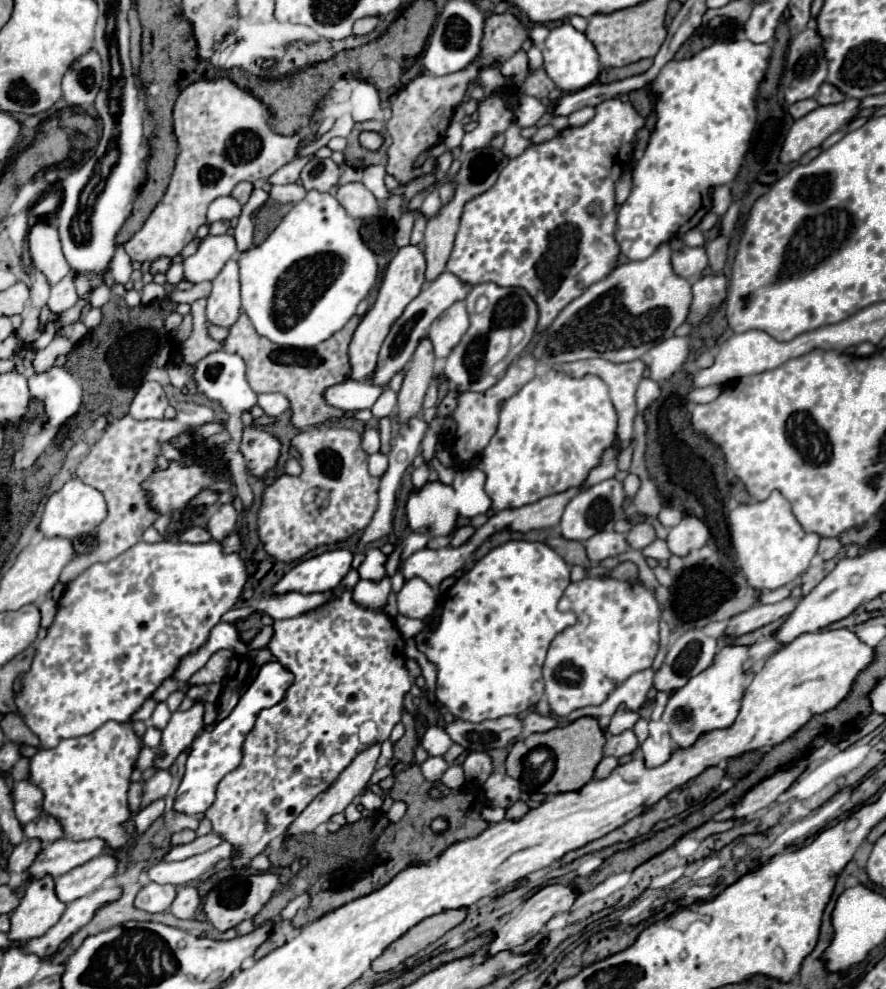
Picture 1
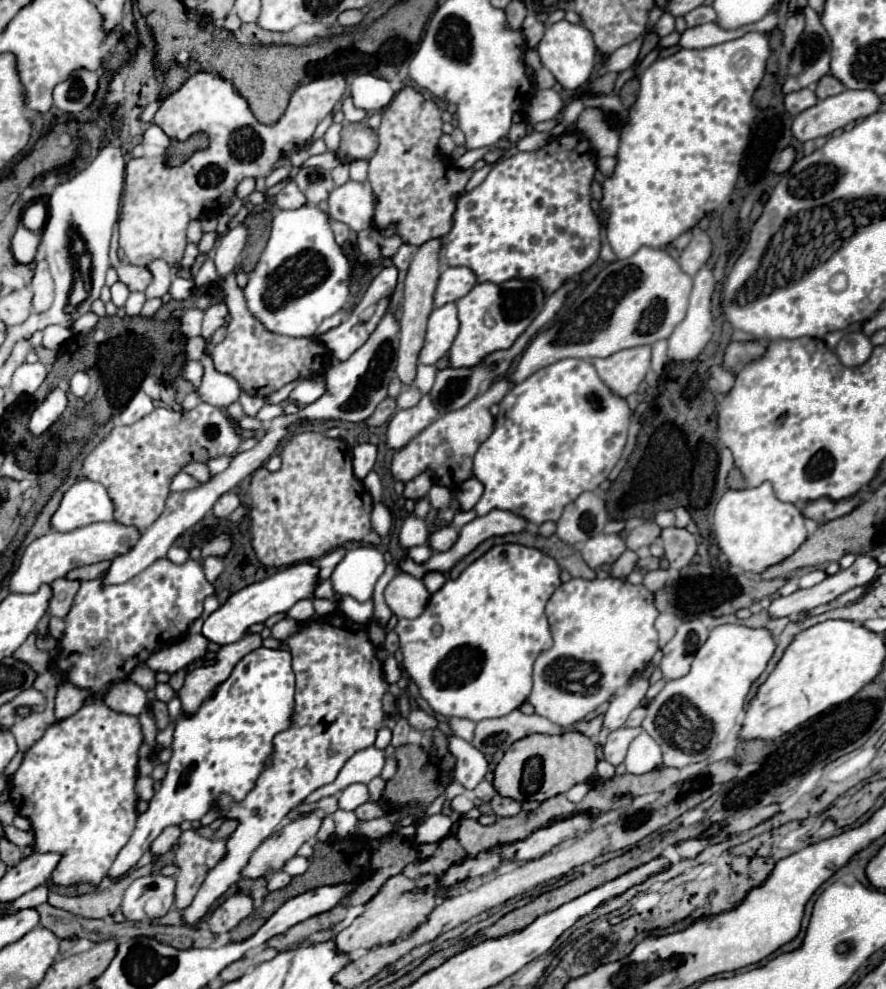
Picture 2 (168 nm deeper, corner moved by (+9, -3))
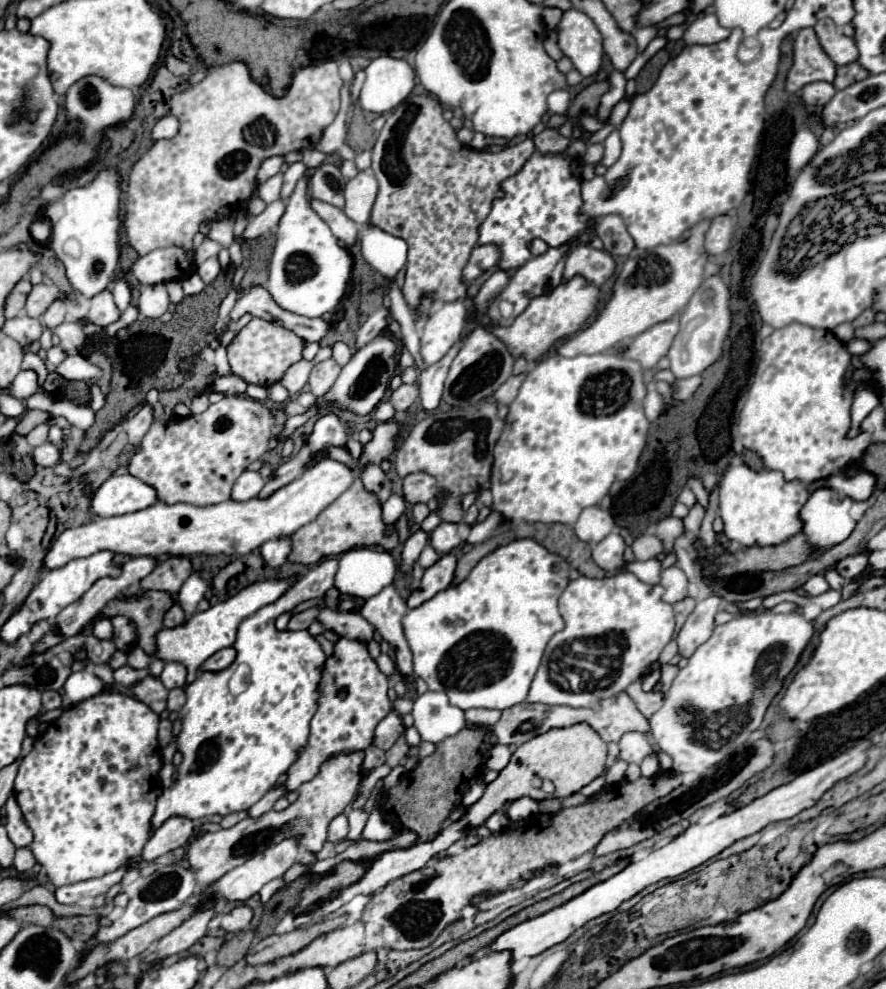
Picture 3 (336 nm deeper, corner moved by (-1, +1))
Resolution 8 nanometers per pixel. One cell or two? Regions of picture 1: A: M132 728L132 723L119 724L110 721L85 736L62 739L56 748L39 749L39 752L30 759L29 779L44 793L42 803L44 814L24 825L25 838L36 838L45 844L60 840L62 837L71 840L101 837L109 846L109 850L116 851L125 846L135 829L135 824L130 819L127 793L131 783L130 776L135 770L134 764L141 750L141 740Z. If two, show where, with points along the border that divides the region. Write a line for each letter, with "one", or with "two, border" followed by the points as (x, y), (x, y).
A: two, border (44, 814), (53, 815), (59, 821), (64, 836)

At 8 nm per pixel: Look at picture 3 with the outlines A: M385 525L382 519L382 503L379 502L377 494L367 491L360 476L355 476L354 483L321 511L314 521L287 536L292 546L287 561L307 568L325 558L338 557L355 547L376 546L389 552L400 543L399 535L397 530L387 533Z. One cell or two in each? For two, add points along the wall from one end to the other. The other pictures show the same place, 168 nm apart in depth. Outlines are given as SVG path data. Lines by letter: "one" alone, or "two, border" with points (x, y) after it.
A: one

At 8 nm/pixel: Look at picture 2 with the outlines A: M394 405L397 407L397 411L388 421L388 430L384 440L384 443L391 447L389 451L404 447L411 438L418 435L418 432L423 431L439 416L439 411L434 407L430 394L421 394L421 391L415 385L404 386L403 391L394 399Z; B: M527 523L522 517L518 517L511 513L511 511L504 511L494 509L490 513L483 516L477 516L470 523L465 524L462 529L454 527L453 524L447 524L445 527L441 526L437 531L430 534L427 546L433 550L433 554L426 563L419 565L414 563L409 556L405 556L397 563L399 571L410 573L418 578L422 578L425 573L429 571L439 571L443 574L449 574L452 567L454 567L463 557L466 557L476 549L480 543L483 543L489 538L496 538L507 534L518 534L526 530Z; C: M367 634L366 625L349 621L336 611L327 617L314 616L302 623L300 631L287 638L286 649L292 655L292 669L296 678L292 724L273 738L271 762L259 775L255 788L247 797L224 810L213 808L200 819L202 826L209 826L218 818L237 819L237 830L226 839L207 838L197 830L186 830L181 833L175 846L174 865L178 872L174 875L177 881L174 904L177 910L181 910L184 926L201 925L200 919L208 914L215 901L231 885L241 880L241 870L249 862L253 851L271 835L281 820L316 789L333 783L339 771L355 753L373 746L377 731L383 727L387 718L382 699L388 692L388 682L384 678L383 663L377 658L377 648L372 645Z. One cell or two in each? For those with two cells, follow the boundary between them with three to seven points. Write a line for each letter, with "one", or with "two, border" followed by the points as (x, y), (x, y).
A: two, border (422, 394), (414, 405), (397, 410)
B: two, border (460, 530), (448, 549), (434, 552)
C: two, border (227, 838), (224, 857), (206, 875), (191, 902), (181, 910)

